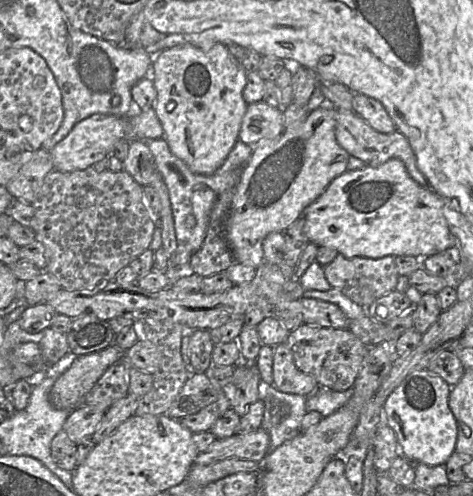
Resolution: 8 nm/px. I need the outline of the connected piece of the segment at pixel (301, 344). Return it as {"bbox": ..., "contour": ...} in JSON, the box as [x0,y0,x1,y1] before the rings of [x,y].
{"bbox":[285,323,366,391],"contour":[[[304,323],[289,333],[285,343],[293,354],[296,367],[310,374],[319,387],[333,391],[353,388],[366,356],[365,345],[348,329],[310,326]]]}

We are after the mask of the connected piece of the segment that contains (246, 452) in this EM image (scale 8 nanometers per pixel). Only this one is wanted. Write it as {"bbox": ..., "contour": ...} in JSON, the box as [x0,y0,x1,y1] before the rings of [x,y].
{"bbox":[194,428,270,465],"contour":[[[259,428],[245,435],[234,434],[228,438],[215,440],[204,452],[199,453],[194,465],[209,465],[230,458],[262,462],[270,452],[268,433]]]}

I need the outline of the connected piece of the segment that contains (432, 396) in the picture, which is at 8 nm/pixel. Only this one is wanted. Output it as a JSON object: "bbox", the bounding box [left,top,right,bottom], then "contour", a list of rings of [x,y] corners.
{"bbox":[382,370,457,466],"contour":[[[428,370],[411,372],[388,396],[382,409],[394,431],[400,450],[428,466],[446,464],[457,442],[457,421],[449,408],[451,386]]]}

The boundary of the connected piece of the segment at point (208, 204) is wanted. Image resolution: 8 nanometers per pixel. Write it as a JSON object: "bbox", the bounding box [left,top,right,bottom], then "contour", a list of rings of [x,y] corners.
{"bbox":[139,138,254,266],"contour":[[[164,138],[139,141],[144,141],[152,152],[156,166],[169,192],[176,236],[175,266],[189,265],[191,256],[203,244],[210,212],[215,201],[226,190],[237,187],[254,146],[250,146],[239,139],[225,162],[213,174],[201,175],[193,173],[181,159],[175,156]]]}

